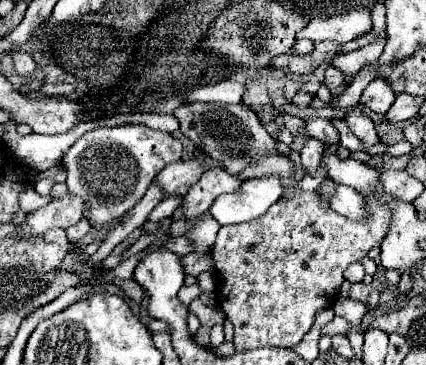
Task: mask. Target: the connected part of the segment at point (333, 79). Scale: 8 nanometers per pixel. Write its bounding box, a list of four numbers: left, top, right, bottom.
[323,66,343,94]

